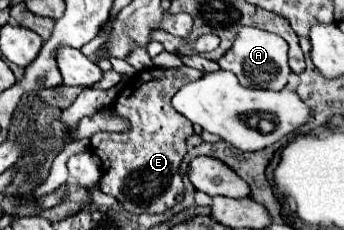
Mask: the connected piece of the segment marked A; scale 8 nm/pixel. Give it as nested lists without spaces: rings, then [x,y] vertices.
[[[241,26],[235,38],[235,44],[227,54],[223,54],[217,62],[221,70],[231,70],[239,78],[239,82],[247,88],[267,88],[267,90],[283,90],[287,86],[287,78],[291,74],[291,68],[287,64],[287,52],[289,46],[283,42],[279,34],[253,28],[253,26]]]

